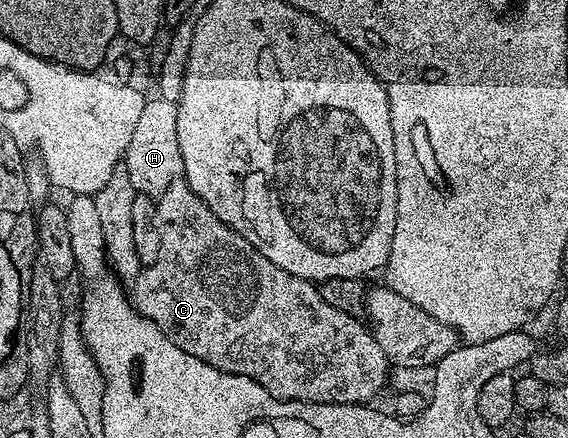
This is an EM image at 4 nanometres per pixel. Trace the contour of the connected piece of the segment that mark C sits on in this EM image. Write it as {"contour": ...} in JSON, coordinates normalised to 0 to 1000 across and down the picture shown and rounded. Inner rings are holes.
{"contour":[[[326,409],[306,411],[303,425],[296,425],[296,434],[289,434],[289,443],[276,450],[275,463],[278,514],[282,516],[282,589],[275,589],[275,598],[255,605],[243,623],[243,632],[232,642],[232,658],[236,658],[232,692],[246,719],[275,735],[275,744],[282,744],[285,760],[310,790],[317,790],[317,799],[366,826],[366,836],[380,836],[380,845],[444,863],[452,877],[465,881],[465,890],[472,890],[472,900],[479,900],[489,916],[523,918],[532,927],[542,922],[641,922],[657,916],[681,884],[681,879],[678,881],[680,856],[690,849],[688,826],[676,808],[676,799],[669,799],[669,781],[662,781],[650,747],[632,724],[614,721],[606,717],[606,708],[590,708],[586,699],[577,699],[577,689],[570,689],[570,680],[563,680],[558,655],[548,642],[521,635],[514,626],[507,626],[507,616],[493,616],[486,607],[486,598],[472,598],[472,589],[465,589],[465,580],[458,580],[454,566],[438,557],[415,525],[408,525],[394,507],[387,507],[387,498],[380,498],[380,489],[373,489],[373,479],[366,479],[363,463],[336,434]]]}

